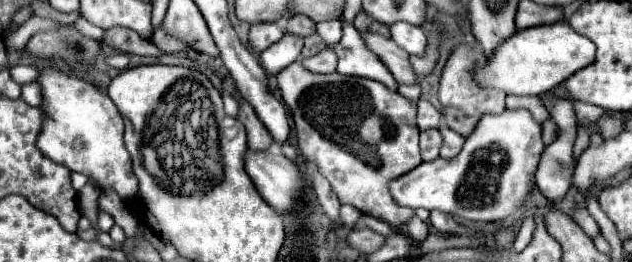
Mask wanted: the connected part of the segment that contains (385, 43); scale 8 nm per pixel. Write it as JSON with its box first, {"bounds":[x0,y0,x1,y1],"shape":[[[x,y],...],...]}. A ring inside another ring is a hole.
{"bounds":[361,32,417,84],"shape":[[[363,32],[361,34],[363,40],[367,42],[367,46],[383,60],[383,64],[391,70],[391,74],[395,76],[395,80],[399,84],[417,84],[417,74],[409,64],[409,54],[405,50],[401,50],[393,40],[381,38],[379,34],[369,34]]]}

